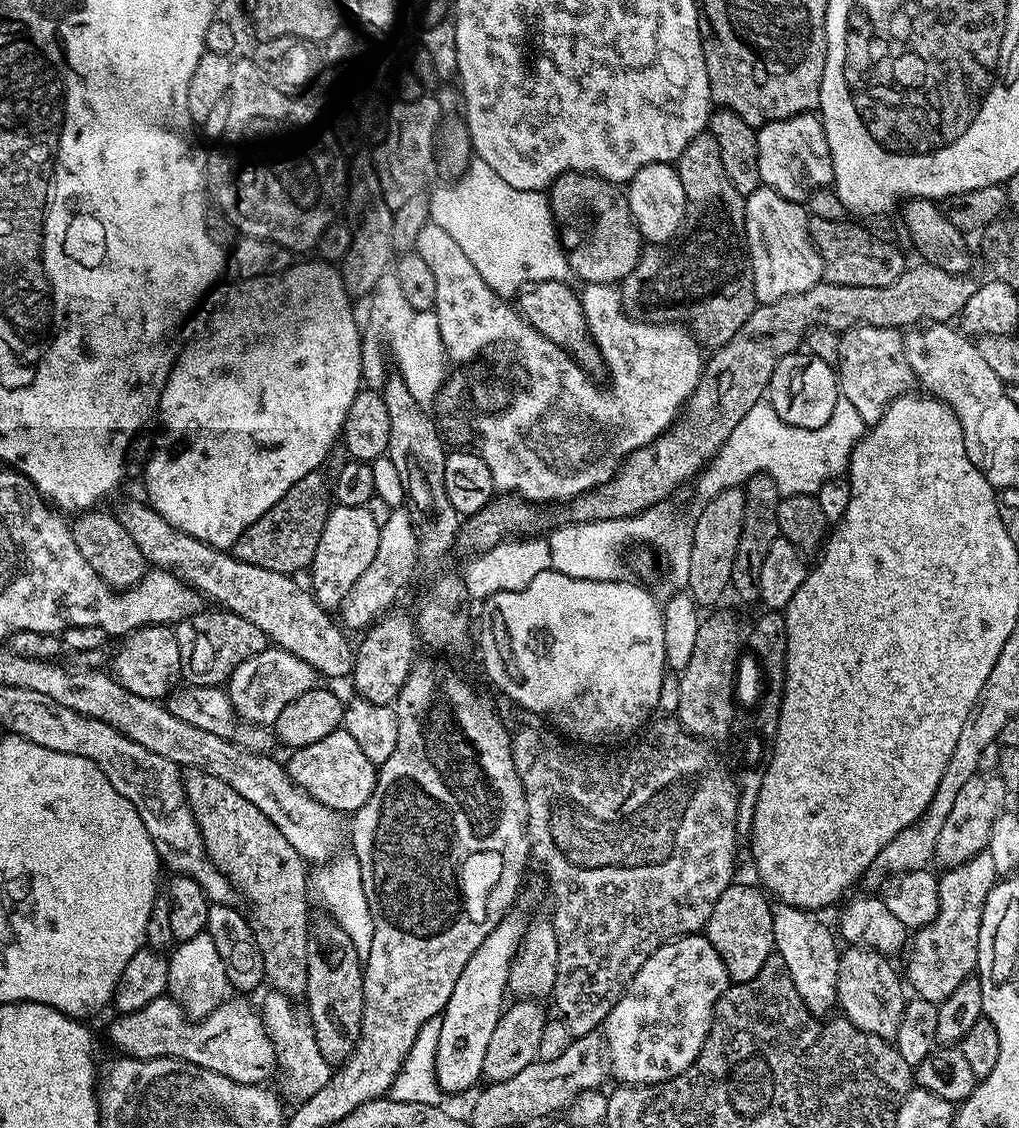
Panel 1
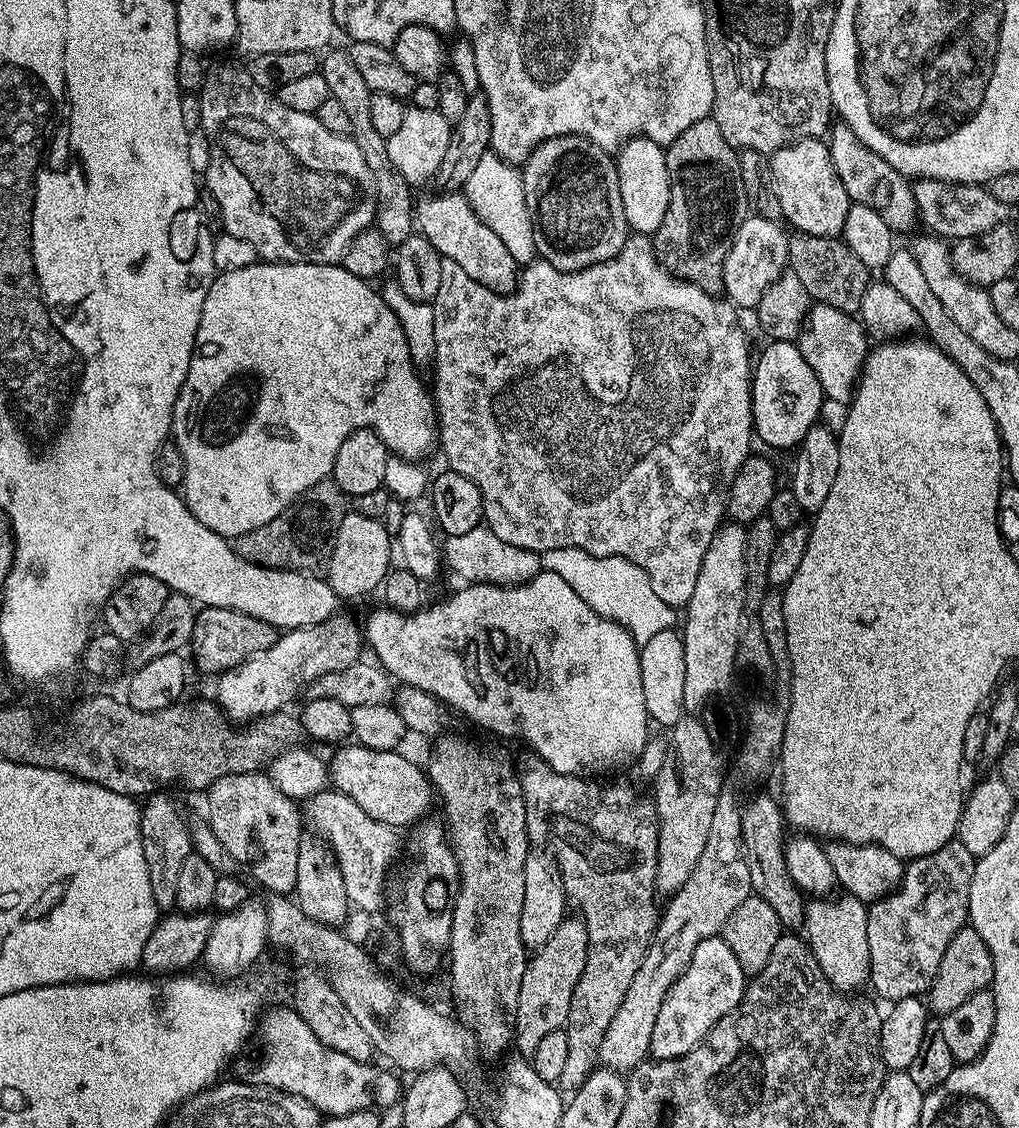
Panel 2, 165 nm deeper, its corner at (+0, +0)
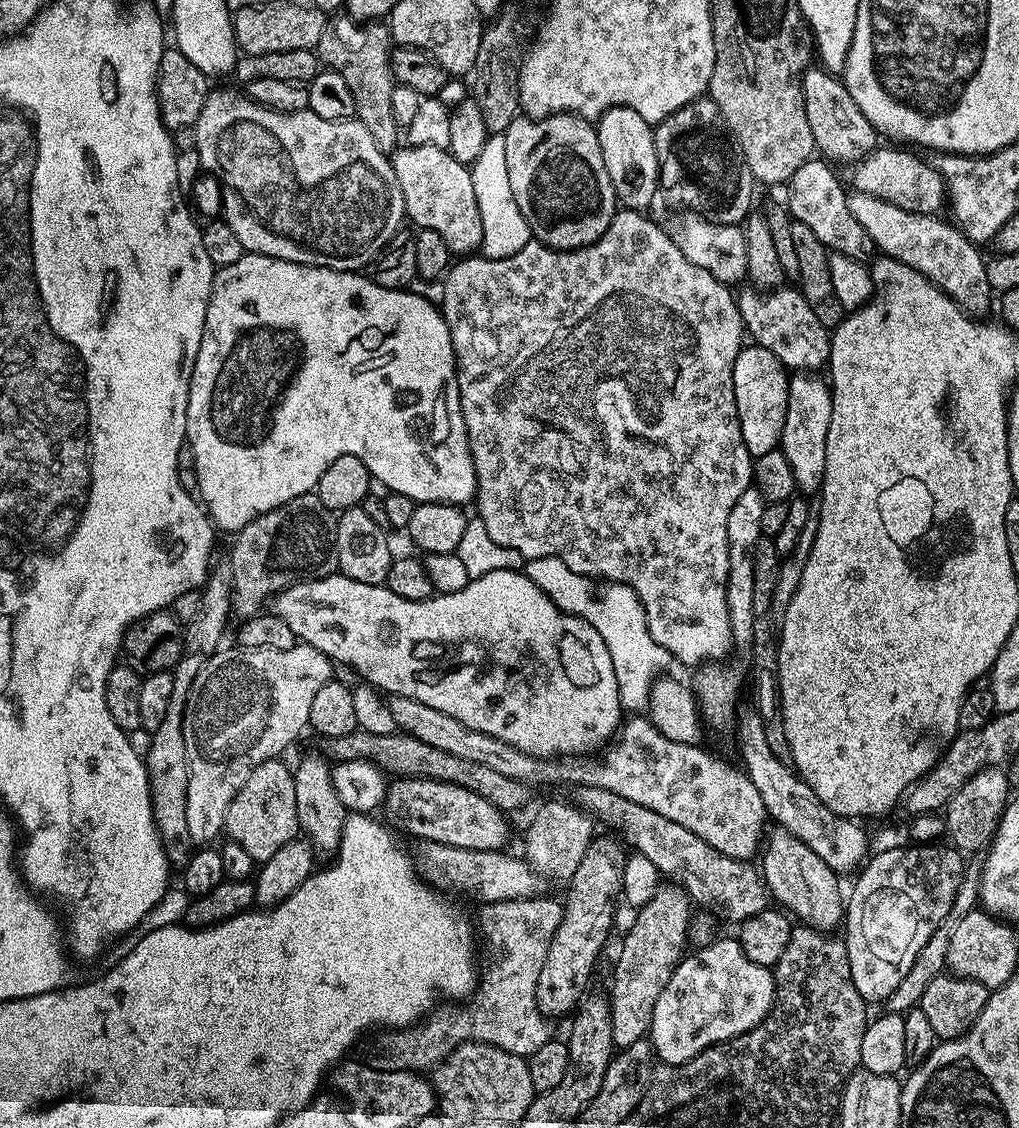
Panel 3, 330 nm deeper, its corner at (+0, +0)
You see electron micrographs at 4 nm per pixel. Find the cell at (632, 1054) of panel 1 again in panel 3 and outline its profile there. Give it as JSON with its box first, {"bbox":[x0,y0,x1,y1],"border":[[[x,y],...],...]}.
{"bbox":[650,939,776,1064],"border":[[[713,939],[712,943],[706,944],[695,949],[696,956],[691,954],[685,955],[680,963],[676,965],[672,971],[670,982],[666,982],[666,990],[662,990],[662,994],[658,994],[658,1002],[654,1002],[654,1014],[652,1015],[652,1026],[650,1029],[650,1043],[655,1059],[662,1064],[681,1064],[690,1058],[694,1058],[698,1054],[702,1054],[702,1050],[706,1050],[715,1044],[721,1044],[727,1040],[732,1040],[736,1036],[748,1032],[754,1026],[758,1026],[768,1017],[768,1012],[772,1009],[772,1004],[776,1000],[776,981],[773,973],[767,968],[758,966],[758,962],[750,962],[750,958],[746,958],[746,954],[742,950],[739,939],[720,940]]]}

